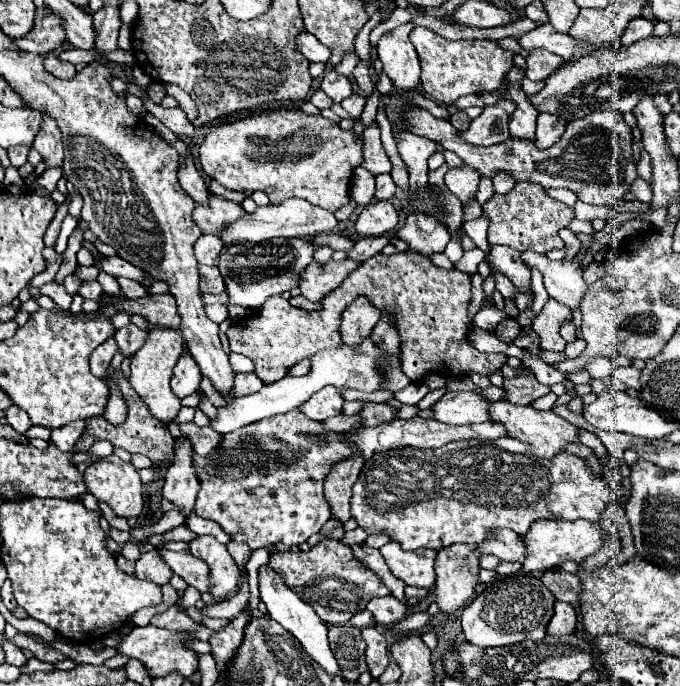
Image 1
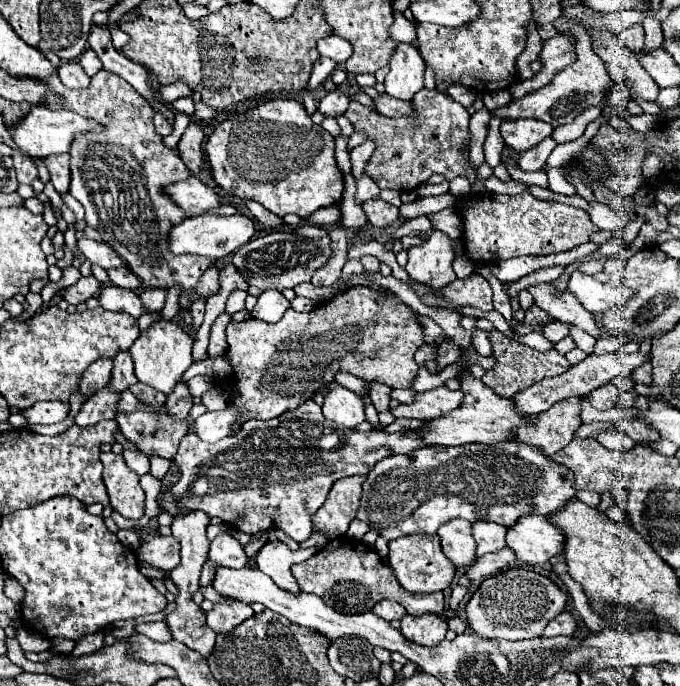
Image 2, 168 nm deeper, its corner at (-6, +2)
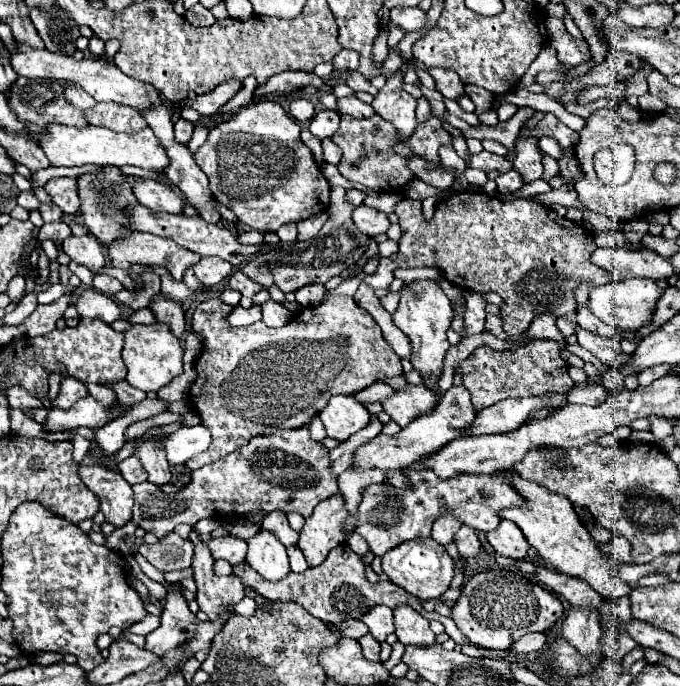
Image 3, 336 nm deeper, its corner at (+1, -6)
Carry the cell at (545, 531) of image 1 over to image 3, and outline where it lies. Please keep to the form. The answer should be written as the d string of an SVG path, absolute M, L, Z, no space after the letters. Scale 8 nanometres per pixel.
M500 520L500 526L492 532L488 532L486 538L500 556L506 556L512 560L526 560L528 558L530 544L524 538L522 530L510 520Z

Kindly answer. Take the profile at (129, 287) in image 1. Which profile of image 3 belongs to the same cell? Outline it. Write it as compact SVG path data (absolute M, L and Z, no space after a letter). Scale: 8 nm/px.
M98 274L98 276L94 276L94 288L106 296L114 296L116 292L122 290L122 284L116 278L110 278L106 274Z

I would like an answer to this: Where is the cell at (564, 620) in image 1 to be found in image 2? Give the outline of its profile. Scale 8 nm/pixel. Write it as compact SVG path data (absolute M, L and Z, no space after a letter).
M565 610L565 612L561 612L557 618L553 618L545 626L541 636L545 636L545 638L551 638L551 636L571 636L575 632L575 628L577 628L577 622L575 622L573 614Z

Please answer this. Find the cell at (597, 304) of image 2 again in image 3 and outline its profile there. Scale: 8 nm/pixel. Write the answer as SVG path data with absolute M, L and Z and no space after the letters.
M628 278L624 282L614 282L606 286L598 286L590 292L588 298L588 308L594 316L598 316L602 322L606 322L612 328L620 328L626 332L636 332L644 324L652 320L654 306L660 300L662 292L652 280L640 280L640 278Z

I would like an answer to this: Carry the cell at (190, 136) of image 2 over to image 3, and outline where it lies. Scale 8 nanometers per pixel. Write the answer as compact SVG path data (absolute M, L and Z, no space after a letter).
M180 118L180 120L174 124L174 134L176 134L176 140L178 140L180 144L188 144L190 138L192 138L192 132L194 132L194 124L188 122L188 120L182 120L182 118Z

